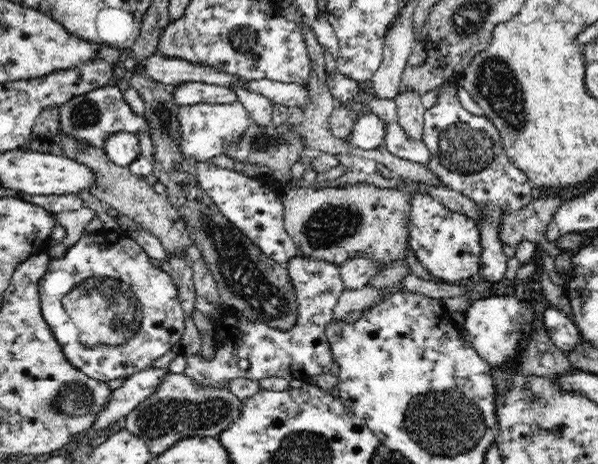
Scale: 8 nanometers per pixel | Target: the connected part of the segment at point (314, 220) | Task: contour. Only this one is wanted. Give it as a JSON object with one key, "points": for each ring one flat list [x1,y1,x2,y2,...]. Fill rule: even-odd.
{"points":[[345,185,345,188,284,187,284,227,303,257,333,262,340,267,351,257,365,257,379,266,401,260,410,248,408,226,411,224,412,198,424,195,417,186,387,190,375,185]]}

